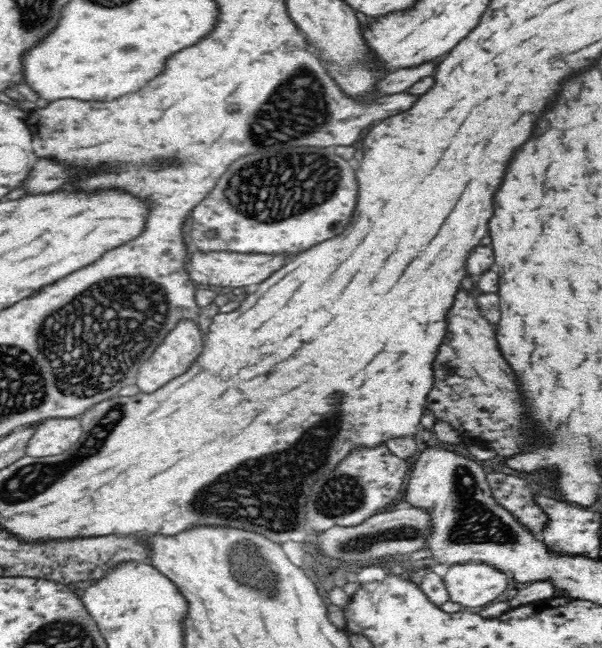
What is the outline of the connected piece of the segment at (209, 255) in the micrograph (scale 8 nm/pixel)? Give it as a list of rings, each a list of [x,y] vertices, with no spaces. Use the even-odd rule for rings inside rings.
[[[197,251],[187,258],[185,271],[195,284],[210,284],[210,286],[222,286],[223,288],[226,286],[242,288],[244,286],[250,290],[280,270],[289,260],[290,256],[285,254],[268,256],[268,254],[244,254],[241,252]]]

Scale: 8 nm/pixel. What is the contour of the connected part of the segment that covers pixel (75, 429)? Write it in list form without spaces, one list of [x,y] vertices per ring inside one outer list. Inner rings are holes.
[[[50,418],[36,426],[34,436],[28,442],[26,454],[34,458],[54,456],[68,450],[82,436],[82,426],[76,418]]]

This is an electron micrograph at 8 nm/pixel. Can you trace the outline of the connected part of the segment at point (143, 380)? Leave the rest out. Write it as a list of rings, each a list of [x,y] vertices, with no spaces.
[[[185,318],[180,320],[176,324],[176,328],[172,328],[168,332],[168,336],[164,338],[164,344],[160,344],[152,356],[146,360],[146,364],[140,366],[140,372],[138,372],[138,382],[136,385],[139,388],[139,392],[154,392],[159,390],[166,383],[170,382],[172,378],[176,378],[186,372],[188,366],[192,366],[192,362],[196,360],[197,356],[200,356],[202,348],[204,346],[203,332],[199,329],[196,322],[186,320]]]

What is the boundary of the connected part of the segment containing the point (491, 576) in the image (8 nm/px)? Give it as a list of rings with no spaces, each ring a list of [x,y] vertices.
[[[453,564],[444,576],[452,602],[470,606],[486,606],[496,600],[508,586],[508,576],[488,564]]]

